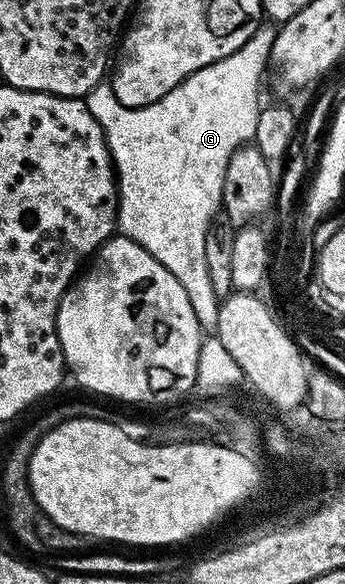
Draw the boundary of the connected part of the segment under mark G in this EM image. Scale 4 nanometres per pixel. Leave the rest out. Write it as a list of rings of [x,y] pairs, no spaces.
[[[268,27],[257,28],[241,48],[234,50],[234,54],[210,66],[202,66],[202,70],[187,76],[170,90],[170,94],[158,98],[158,102],[150,102],[150,106],[122,106],[122,102],[114,98],[114,90],[108,82],[95,84],[86,97],[90,114],[94,114],[98,126],[102,126],[116,170],[119,231],[140,243],[155,260],[166,266],[166,270],[170,270],[170,274],[174,274],[174,278],[178,278],[182,290],[186,290],[186,298],[190,298],[190,306],[194,306],[194,314],[204,326],[215,325],[222,303],[221,297],[214,294],[206,270],[206,234],[221,211],[222,182],[234,150],[255,138],[262,109],[260,79],[264,76],[264,67],[269,67],[276,37],[276,28]]]

